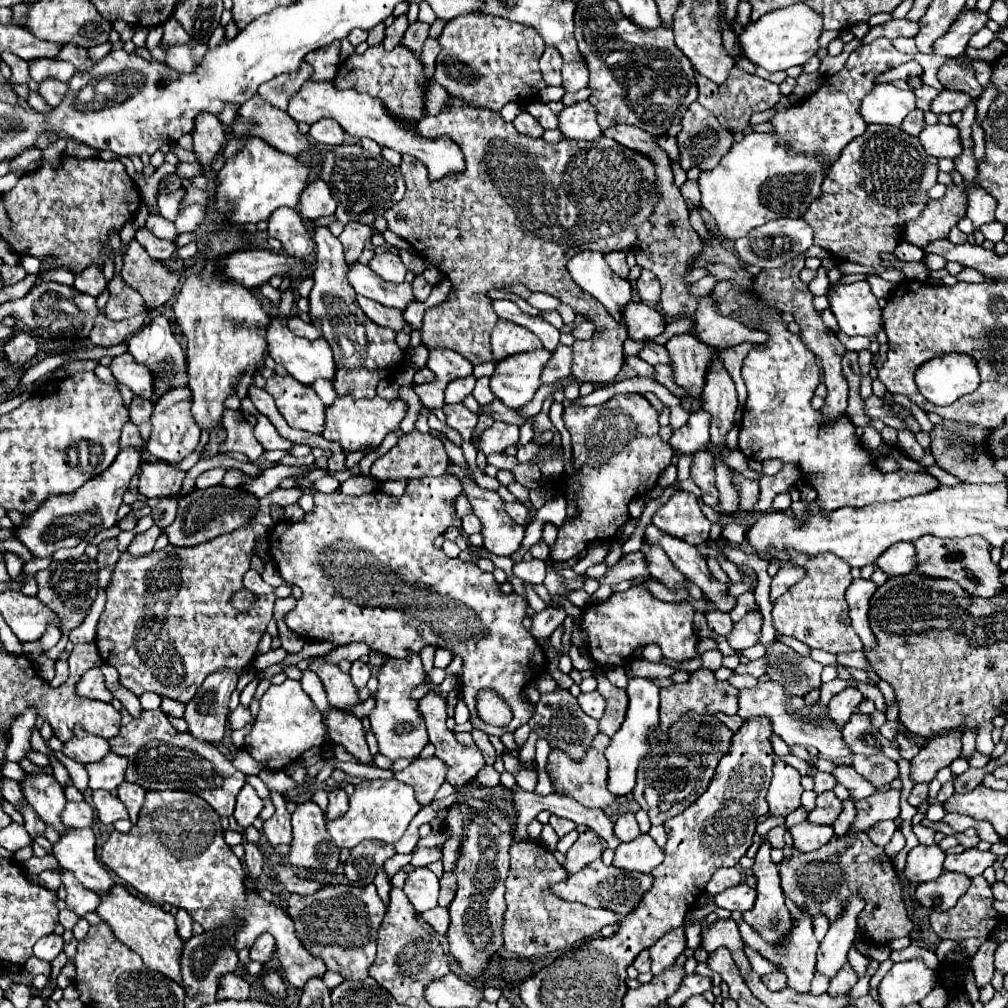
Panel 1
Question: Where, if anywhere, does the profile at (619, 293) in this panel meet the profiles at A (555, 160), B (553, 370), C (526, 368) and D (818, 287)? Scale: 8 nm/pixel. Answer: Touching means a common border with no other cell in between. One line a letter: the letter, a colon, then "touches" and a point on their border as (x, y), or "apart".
A: touches (589, 292)
B: apart
C: apart
D: apart

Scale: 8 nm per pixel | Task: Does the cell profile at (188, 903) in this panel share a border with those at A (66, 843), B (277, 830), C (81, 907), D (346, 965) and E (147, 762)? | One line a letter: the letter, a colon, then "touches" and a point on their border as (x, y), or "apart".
A: touches (103, 863)
B: apart
C: apart
D: touches (300, 939)
E: touches (191, 793)

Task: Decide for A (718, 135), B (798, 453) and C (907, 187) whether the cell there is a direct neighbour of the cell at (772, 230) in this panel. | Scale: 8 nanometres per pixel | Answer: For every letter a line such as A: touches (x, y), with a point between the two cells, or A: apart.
A: apart
B: touches (738, 257)
C: touches (811, 227)

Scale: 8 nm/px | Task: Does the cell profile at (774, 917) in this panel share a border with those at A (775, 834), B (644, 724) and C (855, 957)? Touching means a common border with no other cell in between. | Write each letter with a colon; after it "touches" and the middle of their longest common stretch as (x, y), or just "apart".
A: touches (767, 842)
B: apart
C: apart

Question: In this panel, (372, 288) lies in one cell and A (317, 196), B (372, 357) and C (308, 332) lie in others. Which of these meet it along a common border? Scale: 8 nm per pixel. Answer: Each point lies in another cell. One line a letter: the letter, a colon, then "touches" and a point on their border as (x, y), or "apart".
A: apart
B: touches (348, 281)
C: apart

